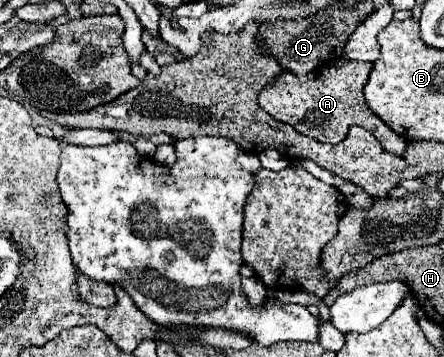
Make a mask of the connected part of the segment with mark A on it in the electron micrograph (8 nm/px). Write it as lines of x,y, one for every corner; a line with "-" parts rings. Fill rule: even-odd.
333,61
325,67
319,67
307,75
293,75
283,71
277,81
265,87
259,95
259,105
281,123
295,127
301,135
307,135
321,143
339,143
347,137
351,125
361,125
371,131
385,151
393,155
405,153
405,139
391,131
365,103
363,87
369,79
373,63
357,63
357,61

